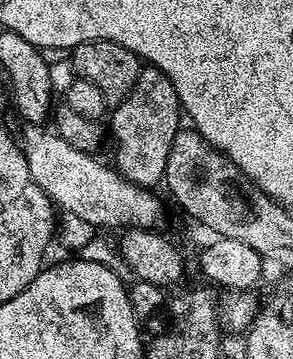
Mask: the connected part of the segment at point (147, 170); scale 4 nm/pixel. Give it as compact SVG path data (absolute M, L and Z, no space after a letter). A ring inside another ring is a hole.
M142 67L135 86L112 112L107 123L108 135L117 143L113 148L112 163L122 176L141 188L156 189L156 184L160 185L165 179L171 142L175 142L175 134L183 127L183 109L175 94L175 86L171 86L171 78L158 68Z

